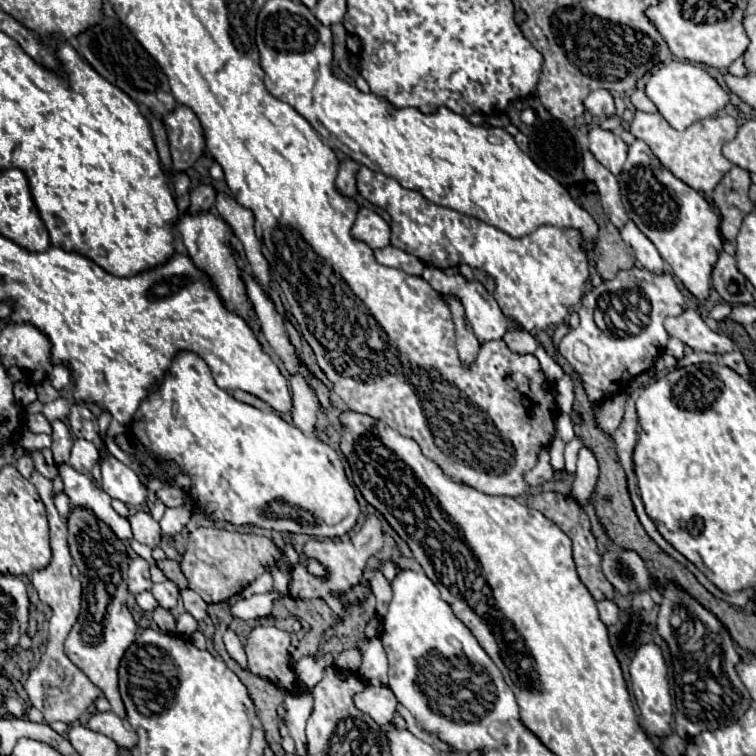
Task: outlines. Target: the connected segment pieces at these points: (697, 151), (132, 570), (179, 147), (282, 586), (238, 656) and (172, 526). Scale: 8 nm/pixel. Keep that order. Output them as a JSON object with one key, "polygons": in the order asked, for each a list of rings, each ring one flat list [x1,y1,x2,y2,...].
{"polygons":[[[636,112,630,122,630,132,650,146,650,150,656,154,662,166,666,166,676,178,686,182,690,188,706,194,710,194,720,182,720,178,728,174,728,170,732,168,732,162,722,154,722,146,728,144,732,138,736,138,736,130,738,122,732,116,706,118,692,124,684,132,674,130,658,112,656,114]],[[132,552,132,560,130,560,130,568,128,568,128,590,132,594,140,594,150,588,152,588,152,580,150,580,150,572,148,572,148,562]],[[178,106,162,122,168,130,172,168,176,172,188,170,206,150,206,136,198,116,188,106]],[[278,564,272,566,272,568,268,568,268,570,270,570,272,576,274,576,274,590,278,590,278,592,282,592,282,594,286,596,286,594,288,594,290,572,280,572,280,570,278,570]],[[226,630,226,634,224,634,224,644,226,644,226,650,228,650,228,654,246,670,246,666,248,666,248,662,246,662,246,654,244,654,244,648,242,648,242,644,240,644,240,640,238,640,238,636,232,632,232,630]],[[180,506,180,508,166,508,166,514,164,518,160,520,160,526,162,526,162,534,176,534,180,532,190,520,190,512]]]}

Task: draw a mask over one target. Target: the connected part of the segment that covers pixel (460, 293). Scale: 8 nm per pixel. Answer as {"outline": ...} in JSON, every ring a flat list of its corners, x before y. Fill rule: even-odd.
{"outline":[[426,266,426,268,424,268,422,278,424,278,436,292,440,292,440,294,454,294,454,296,462,302,462,306,464,306,464,310,466,310,466,318,468,318,468,322,470,322,470,326,472,326,472,330,474,330,474,334,476,334,476,338,478,338,480,342,502,338,504,332,508,330,506,316,502,314,498,302,496,302,494,296,484,288,484,284,480,284,478,280,472,280,472,282,470,282,470,280,466,280,462,274,458,274,458,276,446,276,442,270,432,268,432,266]]}

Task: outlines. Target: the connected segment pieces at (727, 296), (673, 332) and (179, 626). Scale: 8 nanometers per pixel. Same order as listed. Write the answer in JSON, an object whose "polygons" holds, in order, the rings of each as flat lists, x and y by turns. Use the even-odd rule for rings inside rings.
{"polygons":[[[720,252,720,256,718,256,718,262,716,262,714,272,712,272,712,284,714,284,716,292,730,306,752,304,754,302,754,288,752,288,752,284,736,268,734,256,730,256,726,252]],[[686,308,678,316,666,318,664,320,664,328,666,328,666,332,670,336,682,340,692,350,726,354,726,352,730,352,734,348,734,342,728,336,710,330,706,326,706,322,702,320,702,316,696,310,692,310,692,308]],[[184,612,176,622,176,632,184,638,190,638,190,634,196,632,196,630,198,630,198,622,188,612]]]}

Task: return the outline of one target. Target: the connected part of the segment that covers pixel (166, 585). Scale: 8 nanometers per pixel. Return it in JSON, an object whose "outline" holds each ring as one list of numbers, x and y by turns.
{"outline":[[166,580,166,582,162,582,162,584,154,584,152,594,154,594,154,598,158,600,158,604,160,604,160,606,164,606,164,608,168,608,168,610,172,610,172,608,176,606,176,602,178,602,180,588,176,586,176,582]]}

